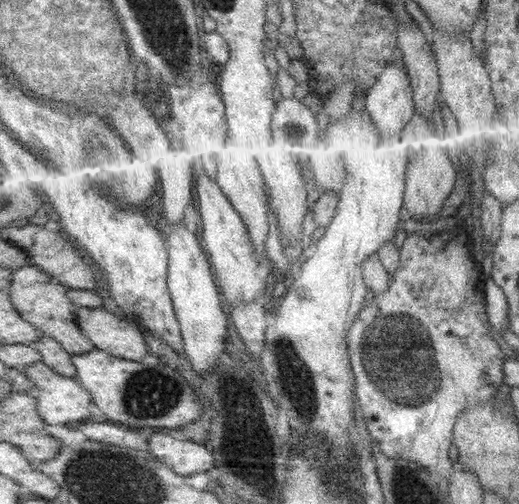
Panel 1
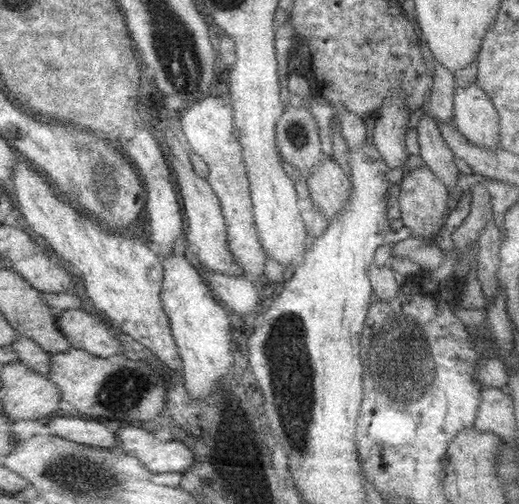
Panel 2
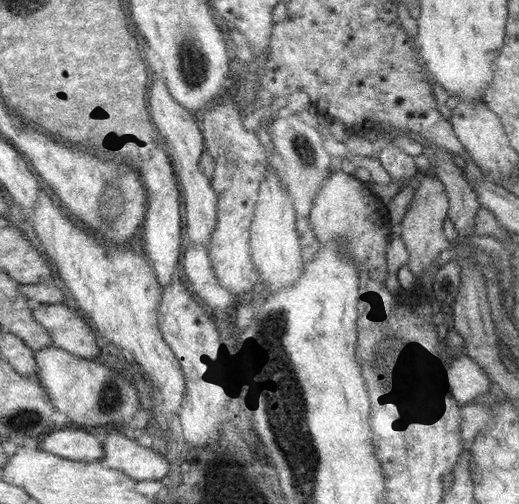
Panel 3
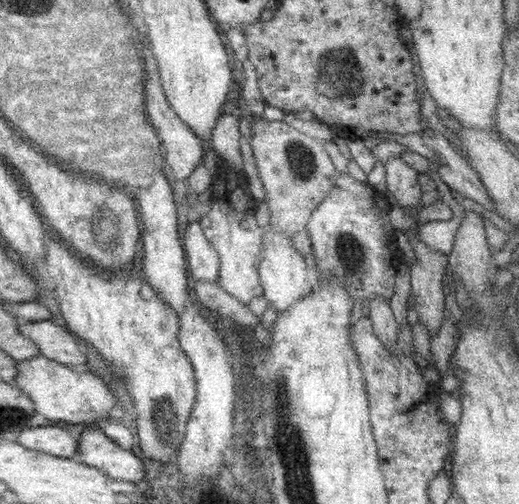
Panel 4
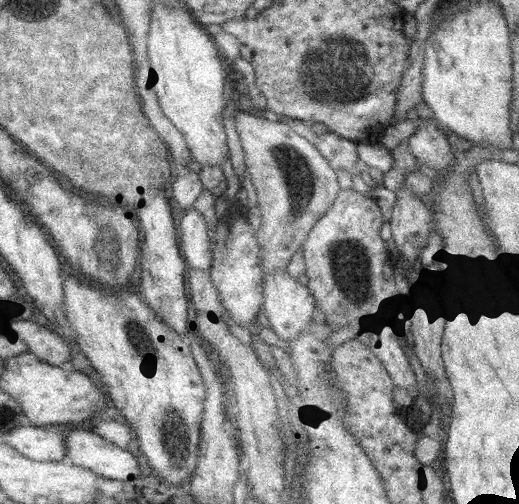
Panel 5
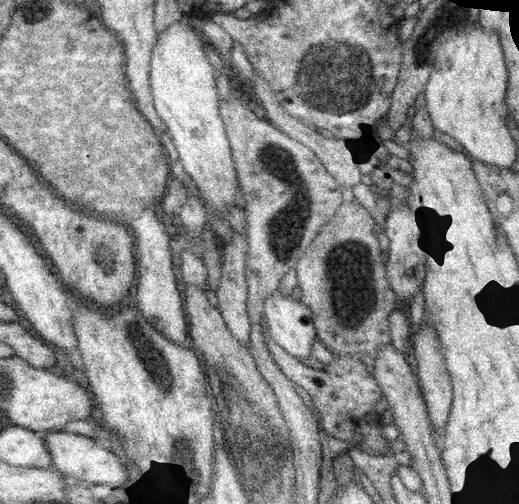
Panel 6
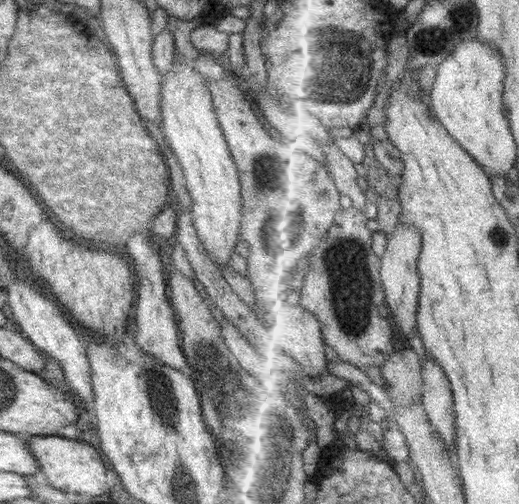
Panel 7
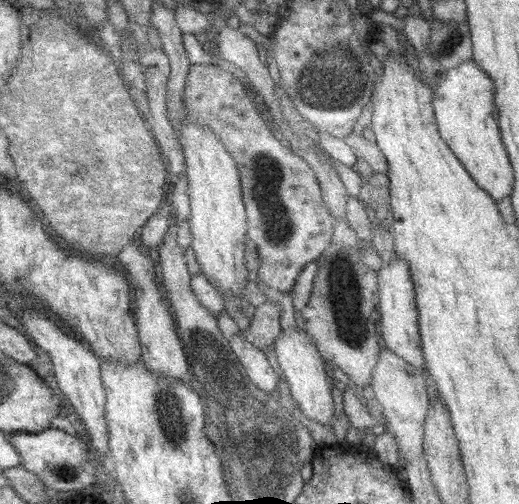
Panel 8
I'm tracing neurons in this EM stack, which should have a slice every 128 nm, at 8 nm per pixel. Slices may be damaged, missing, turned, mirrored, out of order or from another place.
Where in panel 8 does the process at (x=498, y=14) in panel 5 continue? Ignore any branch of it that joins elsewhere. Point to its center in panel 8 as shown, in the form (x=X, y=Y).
(x=464, y=104)

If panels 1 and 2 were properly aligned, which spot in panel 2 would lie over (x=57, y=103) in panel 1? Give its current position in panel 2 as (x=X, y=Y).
(x=60, y=103)

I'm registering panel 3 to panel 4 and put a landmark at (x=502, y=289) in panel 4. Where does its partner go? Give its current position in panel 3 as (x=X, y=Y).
(x=497, y=291)

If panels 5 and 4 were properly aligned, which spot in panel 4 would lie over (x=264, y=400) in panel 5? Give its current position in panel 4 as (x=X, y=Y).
(x=261, y=399)

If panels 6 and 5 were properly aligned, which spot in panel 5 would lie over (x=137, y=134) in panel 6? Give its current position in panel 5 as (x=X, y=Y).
(x=141, y=136)

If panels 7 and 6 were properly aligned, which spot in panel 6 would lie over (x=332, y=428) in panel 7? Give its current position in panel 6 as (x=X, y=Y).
(x=331, y=440)

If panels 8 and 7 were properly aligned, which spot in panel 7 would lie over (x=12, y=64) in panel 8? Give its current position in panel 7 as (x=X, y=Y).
(x=11, y=71)

